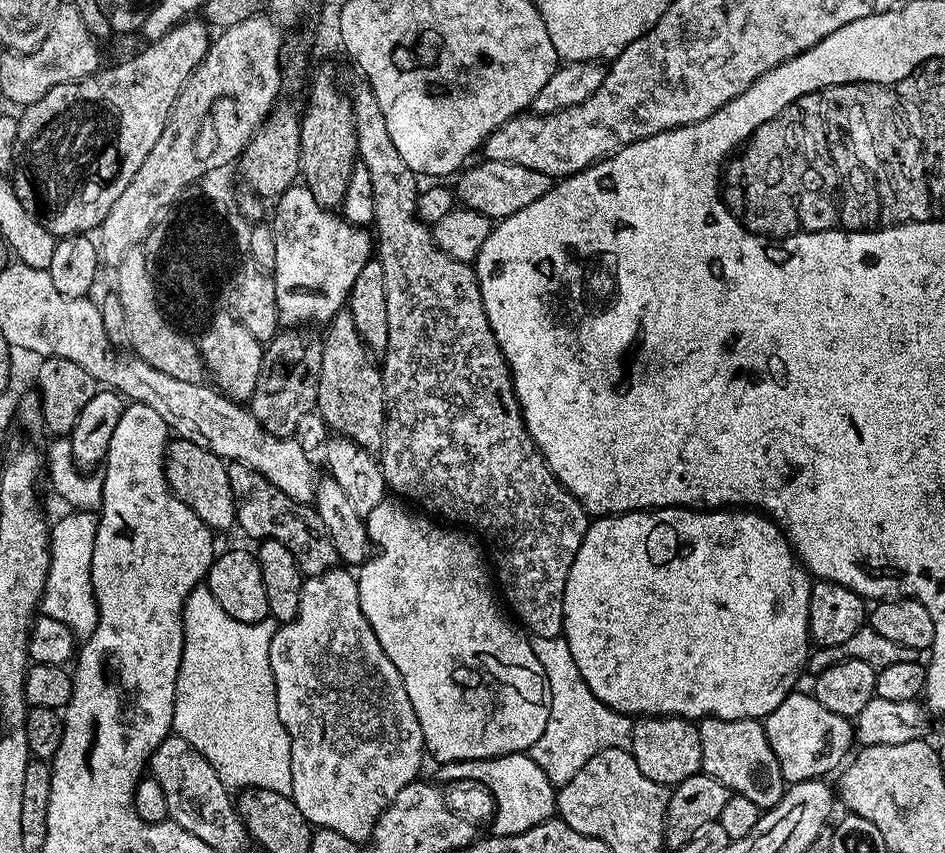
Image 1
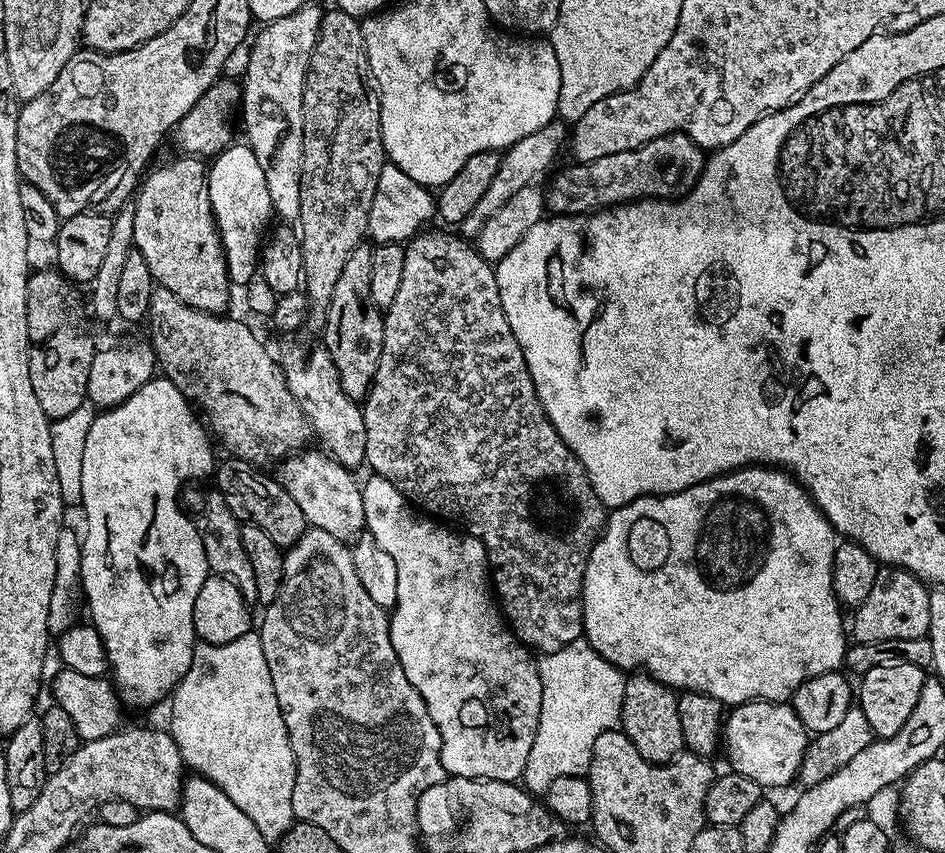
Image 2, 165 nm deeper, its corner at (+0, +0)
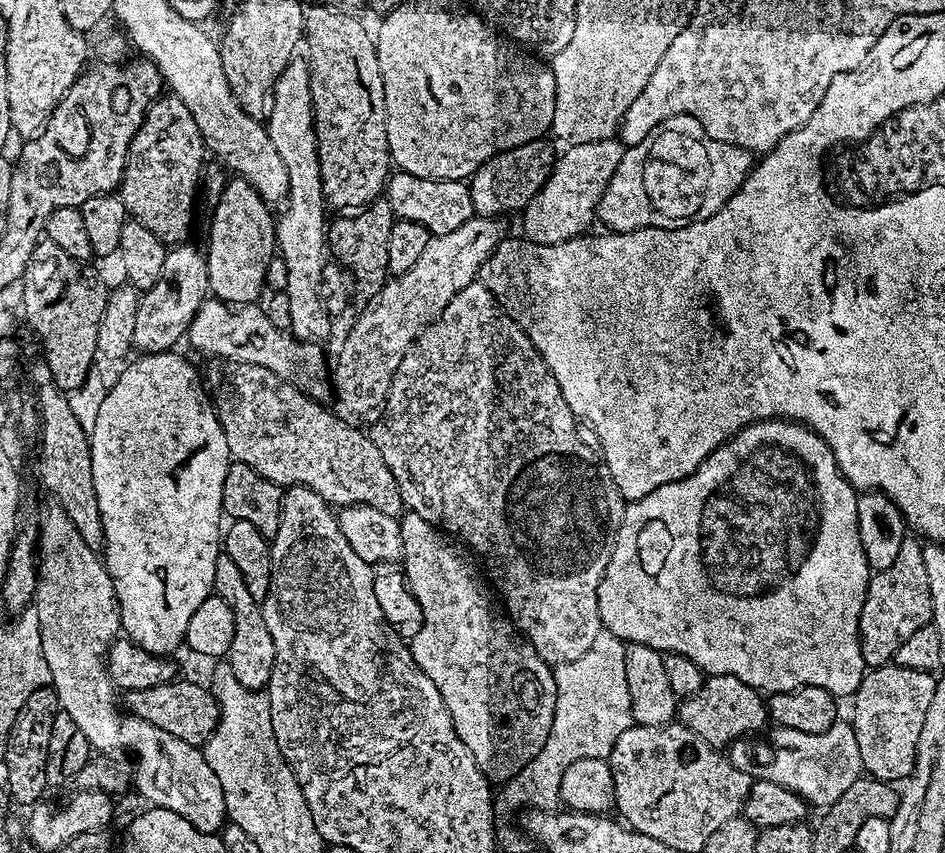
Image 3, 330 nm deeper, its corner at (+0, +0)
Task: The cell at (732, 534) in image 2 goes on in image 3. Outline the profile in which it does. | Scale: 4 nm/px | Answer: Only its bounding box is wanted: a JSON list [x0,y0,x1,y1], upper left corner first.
[598,418,870,698]

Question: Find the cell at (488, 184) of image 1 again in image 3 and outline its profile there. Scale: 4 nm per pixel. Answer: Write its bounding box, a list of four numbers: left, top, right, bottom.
[596,116,753,232]

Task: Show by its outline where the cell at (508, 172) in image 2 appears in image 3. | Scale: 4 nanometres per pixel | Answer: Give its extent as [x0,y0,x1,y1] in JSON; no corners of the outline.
[330,214,505,418]

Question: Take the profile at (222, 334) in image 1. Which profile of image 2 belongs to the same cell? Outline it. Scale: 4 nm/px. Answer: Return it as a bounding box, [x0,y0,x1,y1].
[132,154,230,314]

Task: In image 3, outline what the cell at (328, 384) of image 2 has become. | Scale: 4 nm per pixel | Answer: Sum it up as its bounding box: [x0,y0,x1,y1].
[187,298,333,403]

